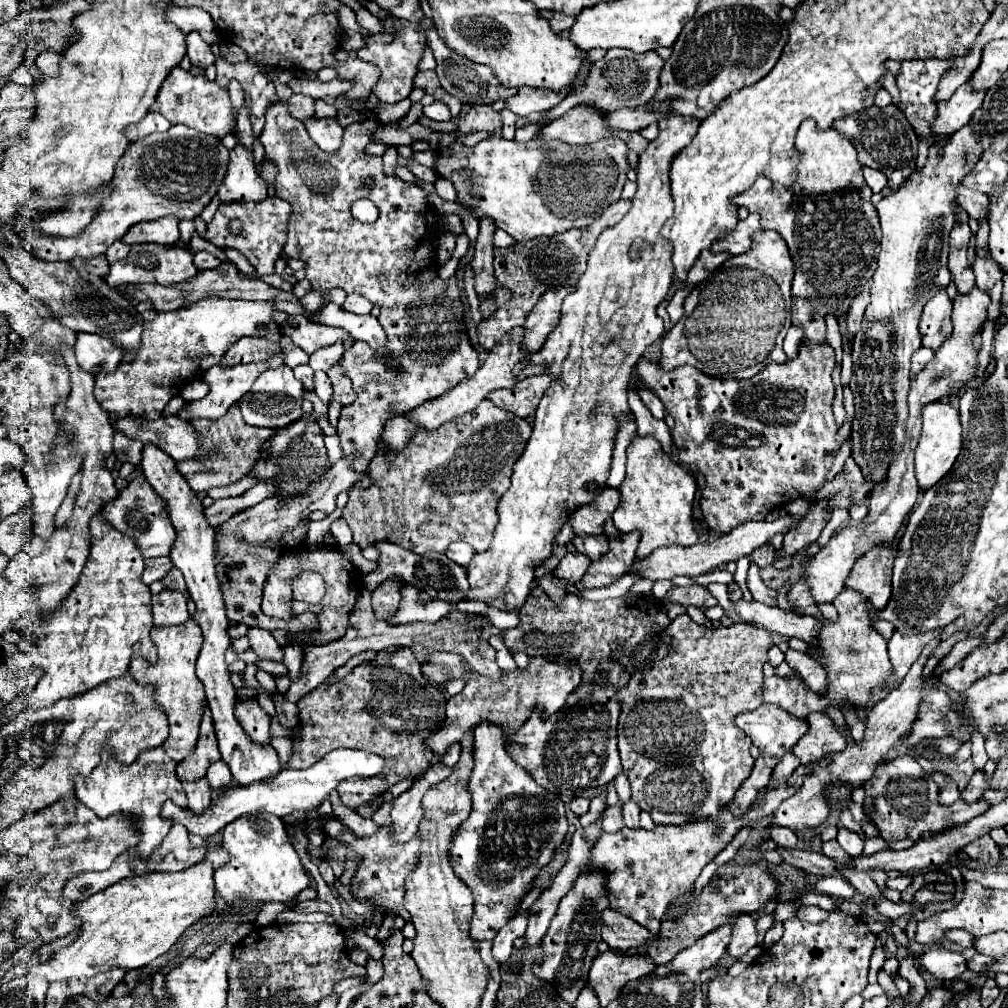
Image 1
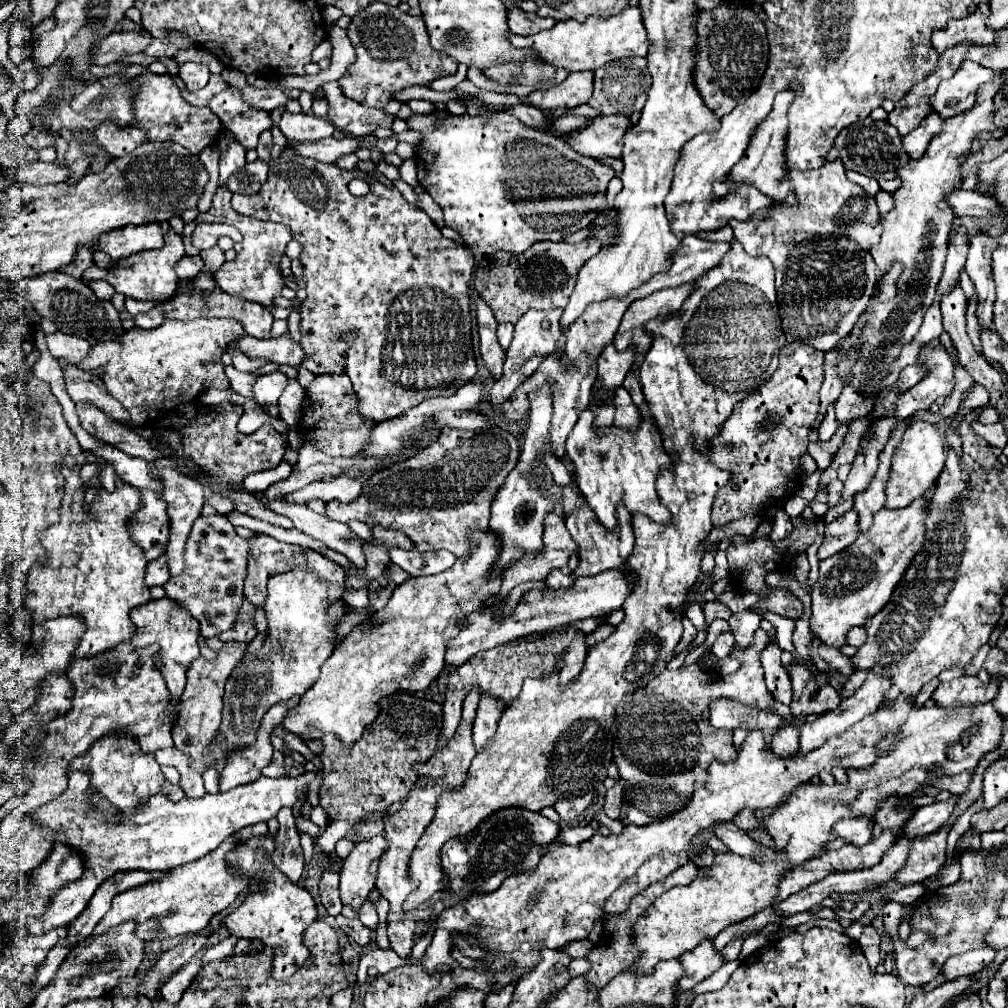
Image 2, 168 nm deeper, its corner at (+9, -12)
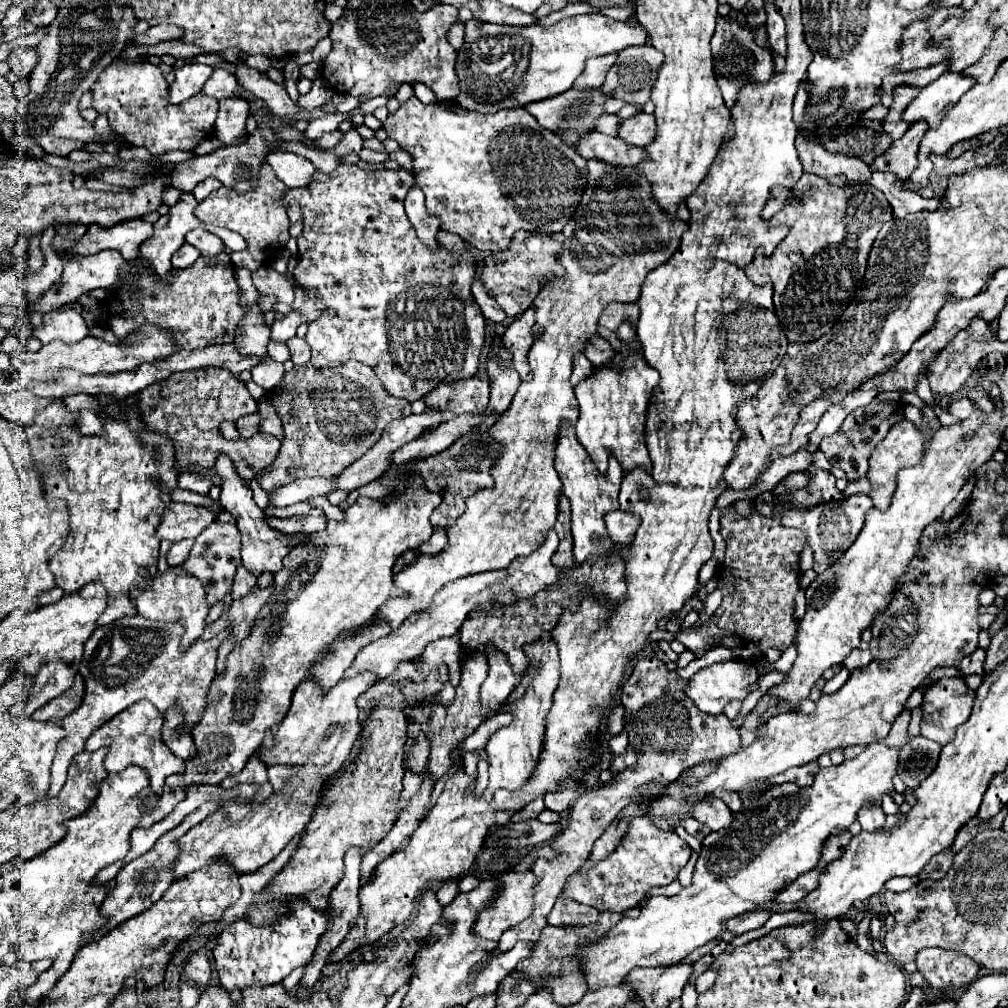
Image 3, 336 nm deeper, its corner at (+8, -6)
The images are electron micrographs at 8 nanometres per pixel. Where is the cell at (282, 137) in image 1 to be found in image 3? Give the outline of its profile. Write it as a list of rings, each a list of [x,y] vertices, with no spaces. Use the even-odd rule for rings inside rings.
[[[341,164],[331,174],[315,170],[315,174],[307,186],[287,188],[285,196],[279,198],[279,204],[283,208],[287,208],[291,202],[299,204],[301,218],[303,218],[303,234],[297,238],[299,260],[297,260],[297,266],[293,270],[295,282],[305,290],[307,300],[323,302],[327,306],[323,310],[323,314],[309,324],[309,332],[305,336],[309,346],[311,346],[311,364],[315,368],[321,368],[321,366],[335,364],[335,362],[343,364],[347,360],[359,360],[363,364],[369,364],[375,370],[375,376],[383,382],[383,388],[389,394],[395,394],[397,398],[403,398],[409,402],[423,398],[425,394],[435,390],[435,386],[439,386],[439,384],[451,384],[451,382],[459,382],[459,380],[467,380],[467,378],[475,376],[475,372],[479,368],[481,350],[485,344],[485,318],[479,310],[479,304],[475,302],[475,298],[471,294],[471,282],[475,280],[475,270],[477,270],[475,256],[469,250],[463,250],[457,256],[453,256],[441,244],[437,244],[437,248],[431,250],[429,246],[423,246],[423,242],[419,242],[415,228],[411,226],[411,222],[407,220],[405,210],[403,210],[403,200],[405,200],[409,188],[413,184],[415,184],[413,174],[403,170],[403,168],[399,168],[399,170],[375,170],[373,172],[373,170],[361,170],[355,164]]]

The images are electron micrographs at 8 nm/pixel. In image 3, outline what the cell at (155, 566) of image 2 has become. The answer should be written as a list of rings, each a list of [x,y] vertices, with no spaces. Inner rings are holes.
[[[193,540],[175,542],[175,544],[169,548],[169,552],[167,552],[167,564],[169,564],[169,566],[179,566],[179,564],[187,558],[191,546],[193,546]]]

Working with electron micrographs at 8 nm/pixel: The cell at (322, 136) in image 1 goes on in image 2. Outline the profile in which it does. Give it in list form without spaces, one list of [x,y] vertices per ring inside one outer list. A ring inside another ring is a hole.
[[[284,112],[276,126],[282,130],[282,134],[288,140],[298,140],[298,142],[314,142],[324,136],[332,136],[334,132],[334,124],[330,120],[308,116],[308,114]]]

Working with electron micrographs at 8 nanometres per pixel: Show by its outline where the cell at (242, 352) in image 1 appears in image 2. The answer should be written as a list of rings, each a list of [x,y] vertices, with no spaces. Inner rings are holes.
[[[226,366],[226,376],[230,378],[234,392],[238,392],[246,398],[252,398],[252,386],[254,386],[256,376],[252,376],[250,372],[238,372],[234,366]]]

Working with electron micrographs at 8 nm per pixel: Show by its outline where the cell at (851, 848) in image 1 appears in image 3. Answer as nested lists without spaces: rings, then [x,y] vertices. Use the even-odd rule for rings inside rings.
[[[863,808],[863,810],[859,810],[859,814],[857,814],[857,822],[861,824],[863,830],[875,832],[875,830],[879,830],[879,828],[883,826],[885,814],[883,814],[881,808],[871,808],[871,810]]]

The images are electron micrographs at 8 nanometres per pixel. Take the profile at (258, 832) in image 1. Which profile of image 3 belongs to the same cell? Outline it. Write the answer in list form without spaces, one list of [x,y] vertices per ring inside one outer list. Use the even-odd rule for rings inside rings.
[[[291,898],[283,902],[287,906],[285,914],[279,914],[273,924],[257,926],[247,918],[233,922],[227,926],[217,938],[217,946],[213,948],[215,968],[221,978],[221,984],[227,990],[243,988],[243,986],[267,986],[281,982],[291,970],[309,964],[313,952],[317,948],[319,936],[327,930],[327,916],[321,910],[309,906],[303,898]]]

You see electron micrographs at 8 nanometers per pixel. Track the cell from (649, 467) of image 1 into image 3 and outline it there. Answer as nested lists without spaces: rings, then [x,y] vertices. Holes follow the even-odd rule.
[[[627,322],[621,324],[619,326],[619,338],[625,342],[625,345],[635,349],[634,352],[630,355],[619,354],[615,364],[597,368],[591,378],[587,378],[585,382],[575,386],[575,396],[577,396],[577,402],[579,402],[579,420],[577,420],[577,426],[575,426],[577,440],[587,450],[591,460],[595,462],[599,474],[607,472],[607,464],[609,464],[611,456],[621,464],[623,472],[631,472],[633,468],[643,468],[649,474],[651,472],[651,460],[649,460],[649,452],[645,441],[646,411],[650,394],[657,386],[660,377],[654,368],[646,364],[642,352],[638,350],[640,343],[638,342],[635,327],[629,326]]]

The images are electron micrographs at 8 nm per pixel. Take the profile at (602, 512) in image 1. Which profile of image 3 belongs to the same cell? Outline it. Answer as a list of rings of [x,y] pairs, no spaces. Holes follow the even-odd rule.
[[[551,528],[551,530],[547,530],[543,544],[537,550],[533,550],[529,556],[515,558],[509,568],[465,576],[465,578],[459,578],[459,580],[447,584],[443,590],[437,592],[427,614],[419,614],[415,618],[411,616],[401,624],[401,628],[397,632],[383,636],[377,642],[367,644],[357,654],[353,666],[345,672],[343,678],[353,678],[355,674],[359,674],[363,670],[373,670],[379,680],[387,678],[399,666],[399,662],[413,660],[413,658],[421,656],[427,642],[433,642],[441,636],[457,634],[461,624],[469,618],[471,612],[475,612],[475,610],[491,612],[493,608],[509,606],[511,602],[517,602],[519,598],[531,598],[541,588],[555,584],[559,580],[559,570],[551,564],[551,556],[557,552],[557,546],[559,546],[559,536],[557,536],[555,528]]]

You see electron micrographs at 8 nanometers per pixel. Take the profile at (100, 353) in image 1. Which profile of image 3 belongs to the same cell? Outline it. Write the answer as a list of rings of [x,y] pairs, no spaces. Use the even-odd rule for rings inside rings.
[[[67,310],[67,312],[47,312],[43,316],[43,328],[33,334],[43,344],[49,344],[53,340],[63,340],[65,344],[73,344],[89,336],[89,330],[81,314],[77,314],[75,310]]]

